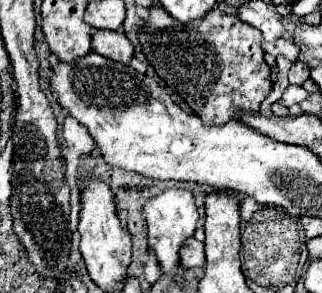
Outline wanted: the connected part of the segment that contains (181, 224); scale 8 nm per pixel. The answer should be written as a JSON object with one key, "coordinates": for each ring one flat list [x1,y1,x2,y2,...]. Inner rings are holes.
{"coordinates":[[167,188,159,196,153,196,145,202,145,218,147,218,147,234,149,234,149,248,157,254,157,260,165,274,179,274,179,248,187,236,193,236,199,214,193,200,191,190,185,188]]}

